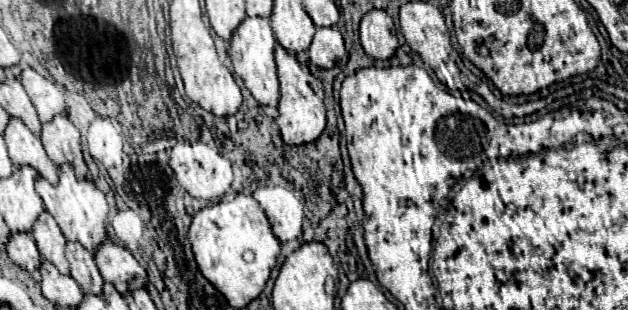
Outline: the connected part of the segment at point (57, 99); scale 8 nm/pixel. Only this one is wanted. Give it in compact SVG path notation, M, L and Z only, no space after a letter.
M24 68L20 74L20 82L30 96L40 122L48 122L52 120L54 114L60 114L66 110L62 90L52 80L46 80L44 76L40 76L36 70Z

